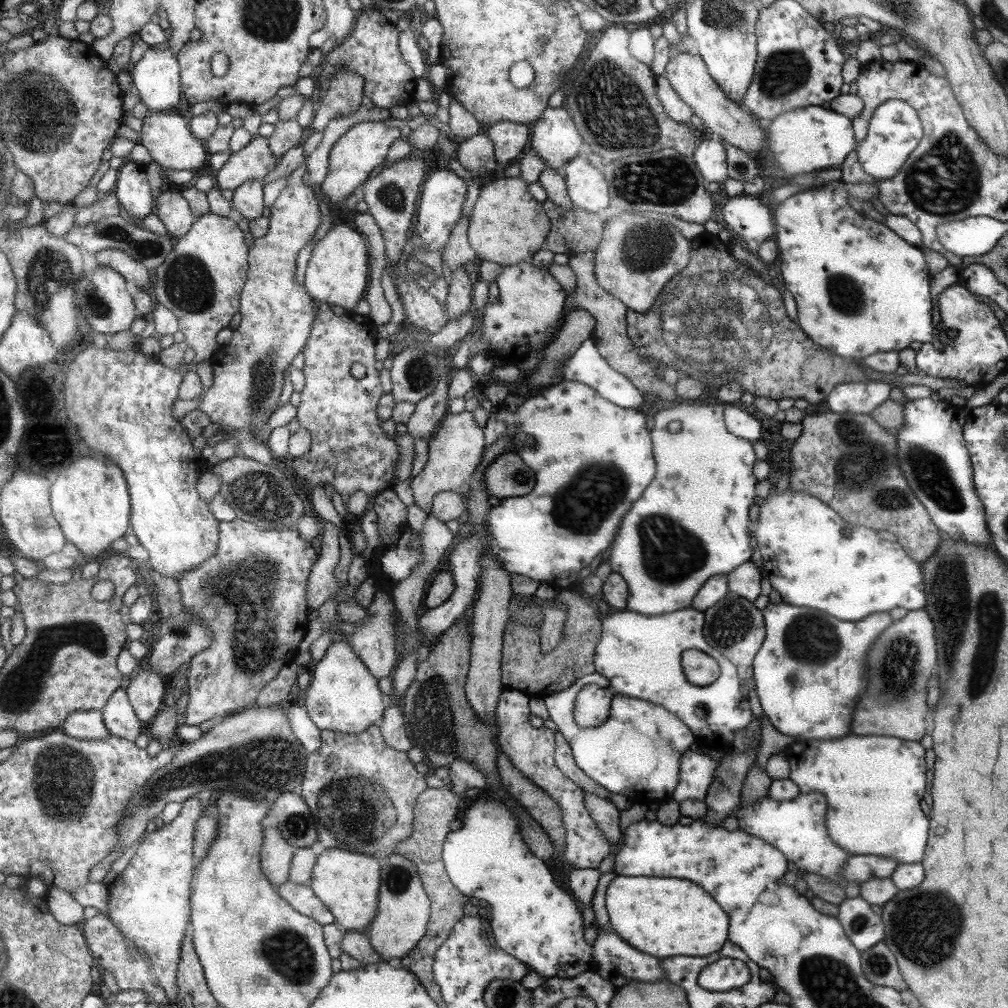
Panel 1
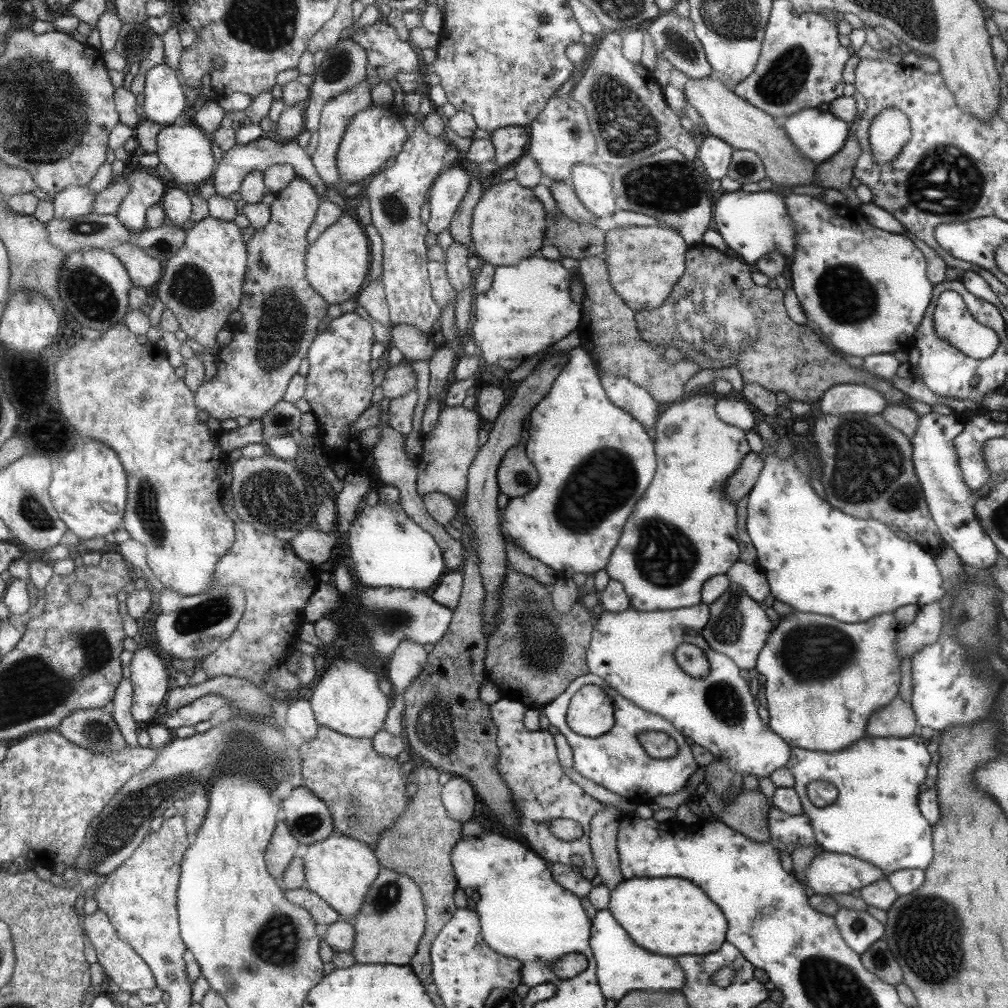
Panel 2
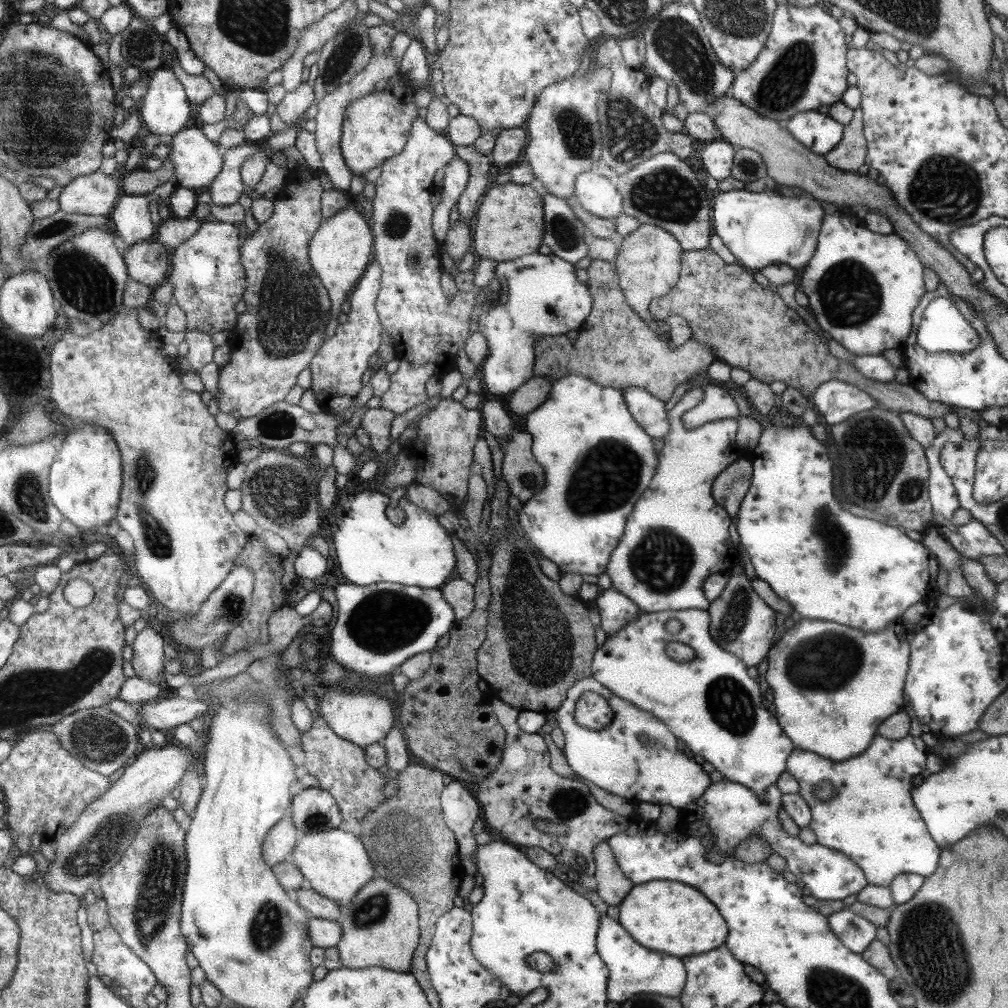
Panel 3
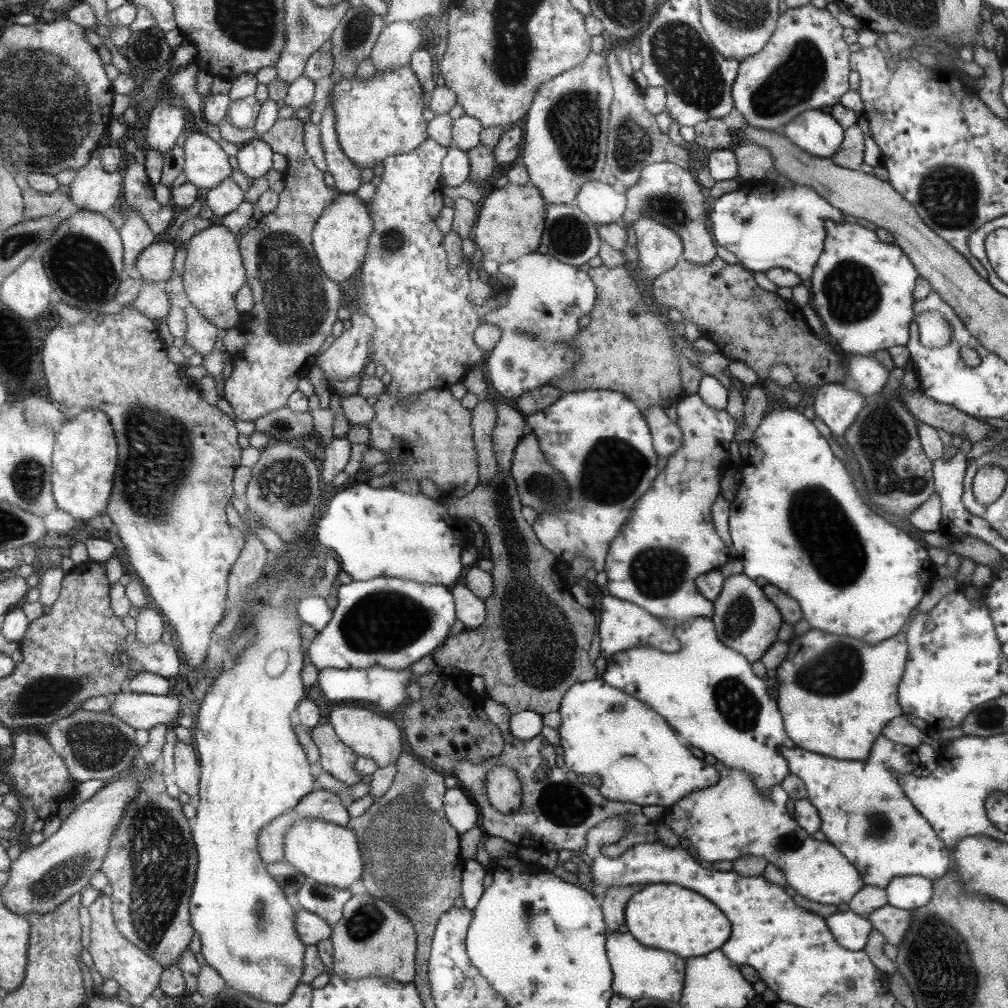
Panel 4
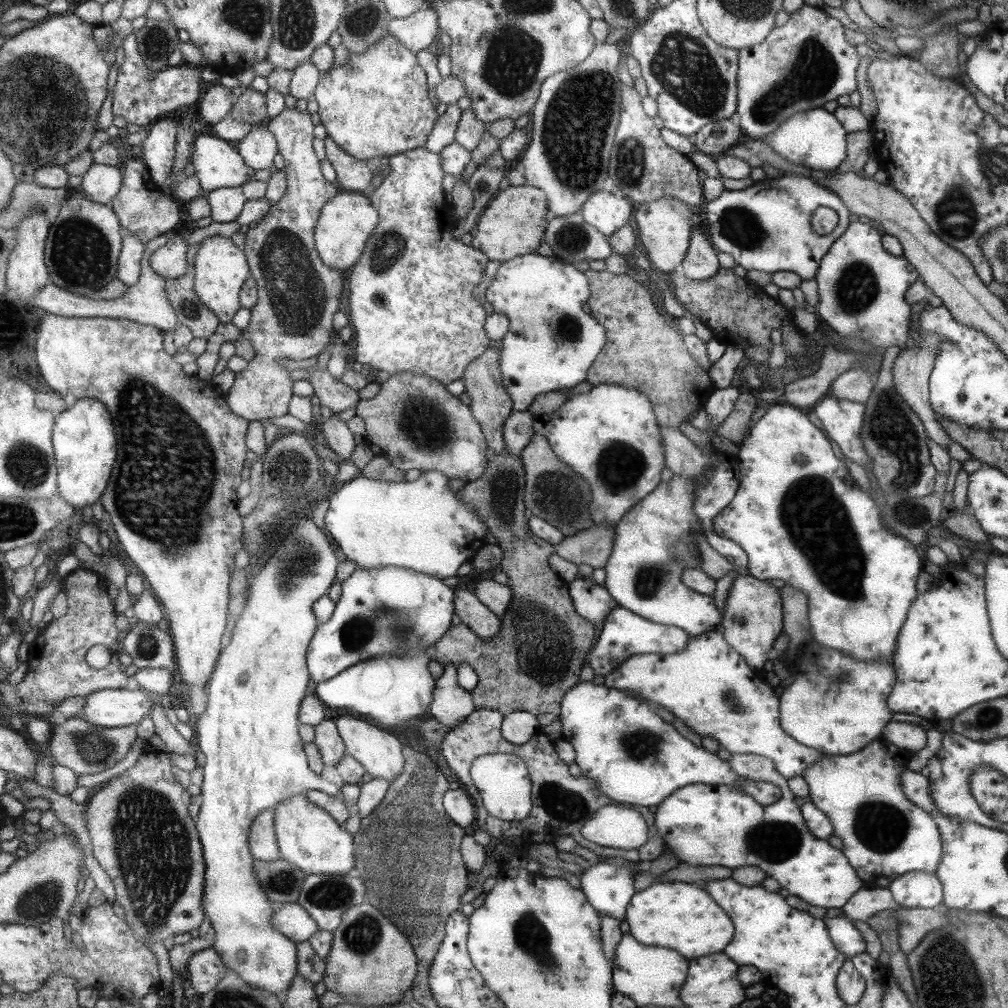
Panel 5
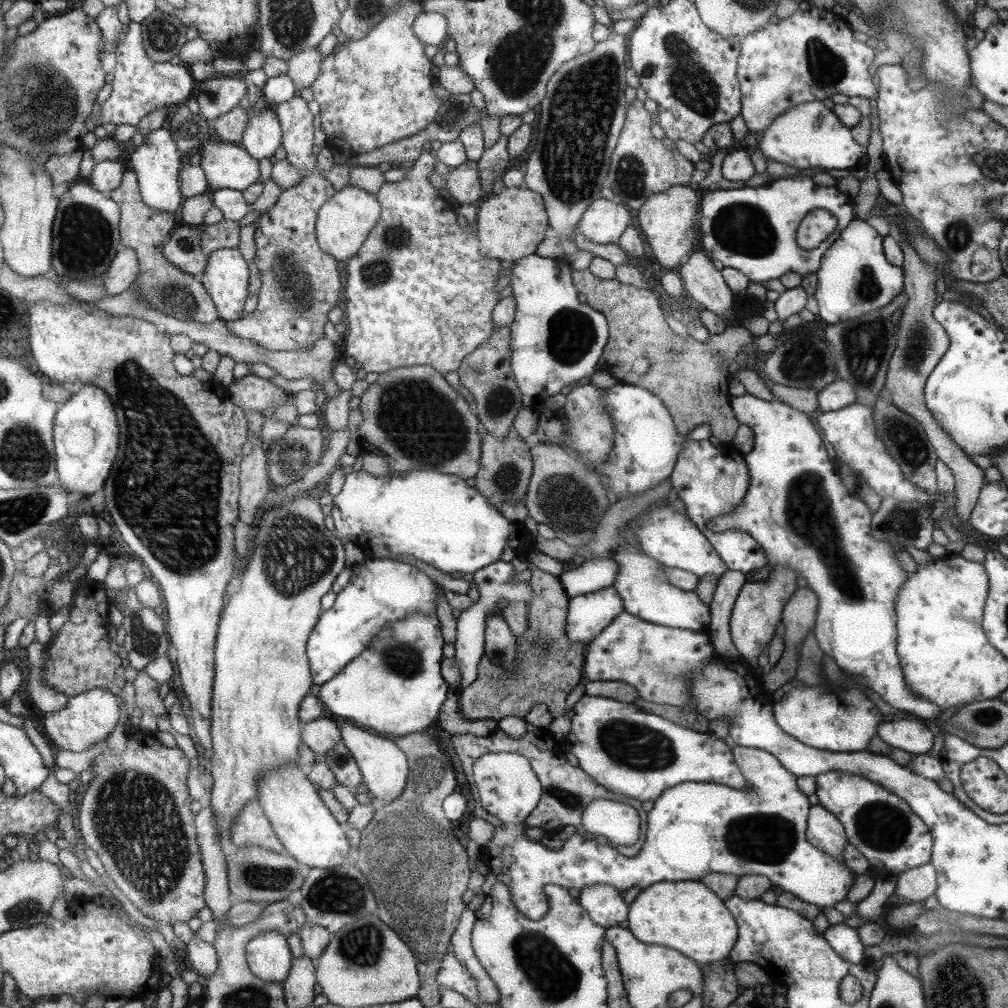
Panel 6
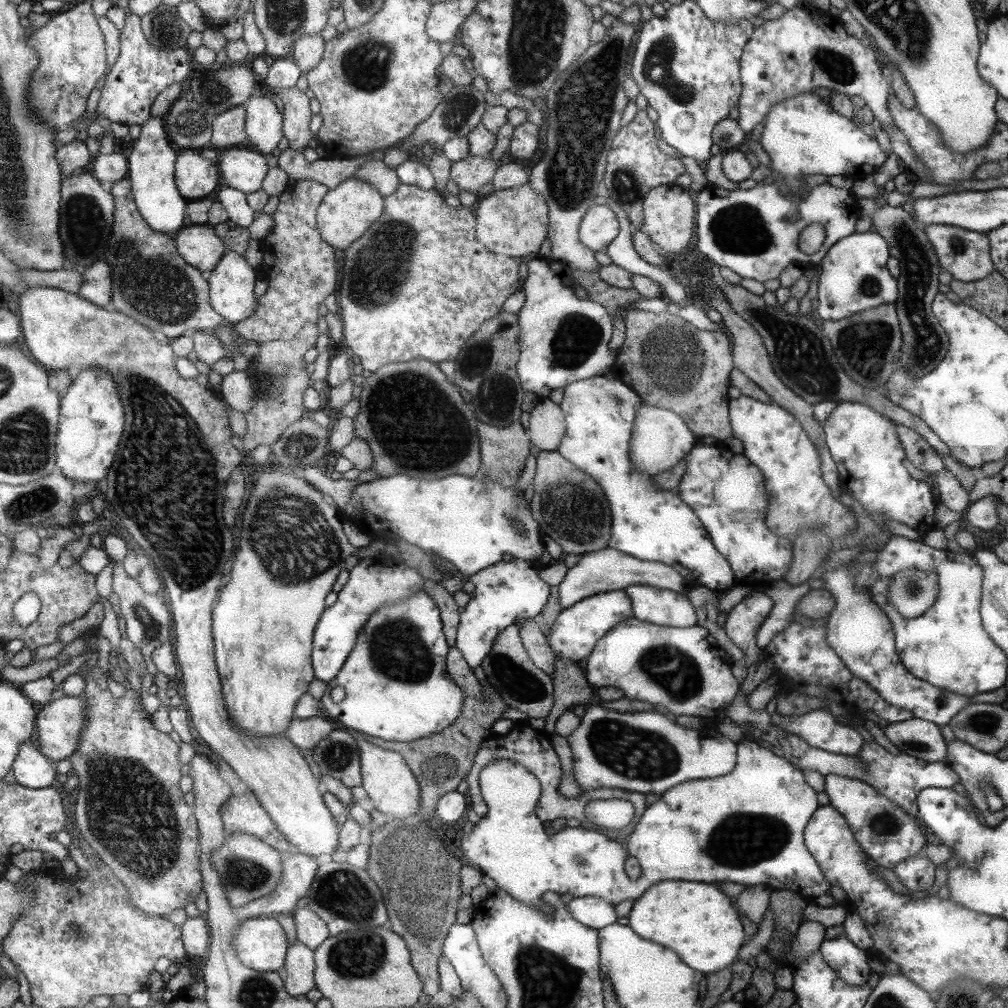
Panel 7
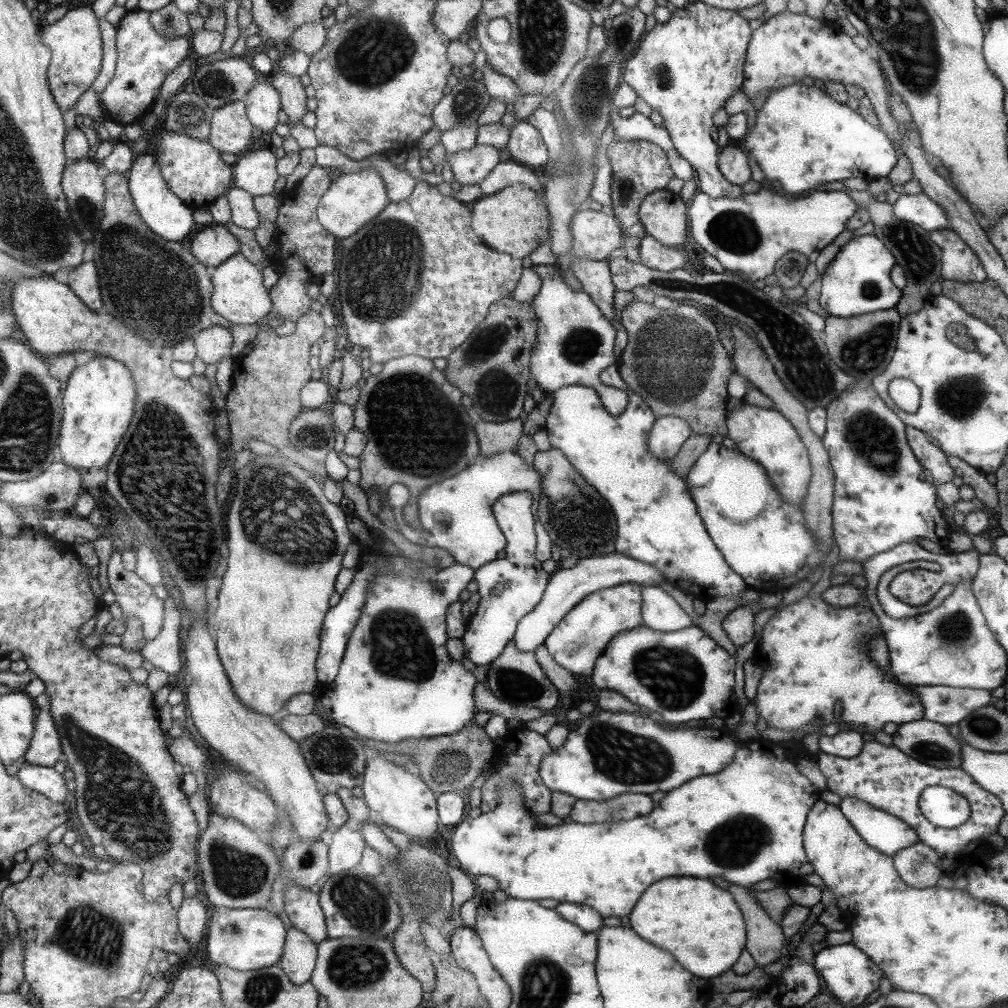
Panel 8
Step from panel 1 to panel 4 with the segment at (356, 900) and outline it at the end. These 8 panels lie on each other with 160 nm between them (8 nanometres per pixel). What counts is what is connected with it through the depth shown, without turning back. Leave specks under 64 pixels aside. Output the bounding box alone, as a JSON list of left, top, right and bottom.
[283,819,364,895]

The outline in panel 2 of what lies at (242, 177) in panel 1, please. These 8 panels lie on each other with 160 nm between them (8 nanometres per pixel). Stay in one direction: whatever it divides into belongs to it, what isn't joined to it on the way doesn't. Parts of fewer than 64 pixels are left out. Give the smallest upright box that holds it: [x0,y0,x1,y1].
[209,135,327,203]

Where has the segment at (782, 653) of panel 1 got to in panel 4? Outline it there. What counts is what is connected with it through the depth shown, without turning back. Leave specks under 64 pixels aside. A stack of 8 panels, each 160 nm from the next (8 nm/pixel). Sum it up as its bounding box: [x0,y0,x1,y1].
[775,628,909,760]

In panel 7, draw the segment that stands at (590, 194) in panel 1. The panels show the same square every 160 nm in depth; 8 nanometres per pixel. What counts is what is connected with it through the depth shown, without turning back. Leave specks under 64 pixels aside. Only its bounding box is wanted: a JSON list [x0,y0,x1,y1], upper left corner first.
[578,206,622,252]

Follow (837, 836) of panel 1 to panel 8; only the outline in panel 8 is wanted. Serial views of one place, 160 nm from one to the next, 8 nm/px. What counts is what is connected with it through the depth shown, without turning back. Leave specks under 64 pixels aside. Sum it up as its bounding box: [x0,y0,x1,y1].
[838,797,918,856]

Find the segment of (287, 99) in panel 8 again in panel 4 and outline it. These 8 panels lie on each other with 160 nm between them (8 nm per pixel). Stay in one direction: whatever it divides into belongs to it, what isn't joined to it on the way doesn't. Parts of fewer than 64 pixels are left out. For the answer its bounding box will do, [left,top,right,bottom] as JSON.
[224,120,339,422]

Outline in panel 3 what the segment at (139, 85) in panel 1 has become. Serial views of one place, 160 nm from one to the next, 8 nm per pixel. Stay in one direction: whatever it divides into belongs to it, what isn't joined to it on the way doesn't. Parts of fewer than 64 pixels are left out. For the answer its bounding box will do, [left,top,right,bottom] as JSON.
[137,68,189,139]

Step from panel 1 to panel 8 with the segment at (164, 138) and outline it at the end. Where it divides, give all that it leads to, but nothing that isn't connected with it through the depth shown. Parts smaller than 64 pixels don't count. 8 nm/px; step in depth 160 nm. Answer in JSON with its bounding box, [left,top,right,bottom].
[231,149,278,197]

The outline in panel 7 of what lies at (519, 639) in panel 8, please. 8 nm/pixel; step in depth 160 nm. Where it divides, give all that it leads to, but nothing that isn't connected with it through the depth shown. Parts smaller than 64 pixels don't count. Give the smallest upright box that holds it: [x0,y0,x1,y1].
[557,547,688,610]

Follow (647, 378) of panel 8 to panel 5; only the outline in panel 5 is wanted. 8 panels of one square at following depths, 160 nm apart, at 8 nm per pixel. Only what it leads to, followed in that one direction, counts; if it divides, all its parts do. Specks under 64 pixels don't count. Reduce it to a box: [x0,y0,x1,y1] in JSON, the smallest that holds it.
[585,270,757,444]

